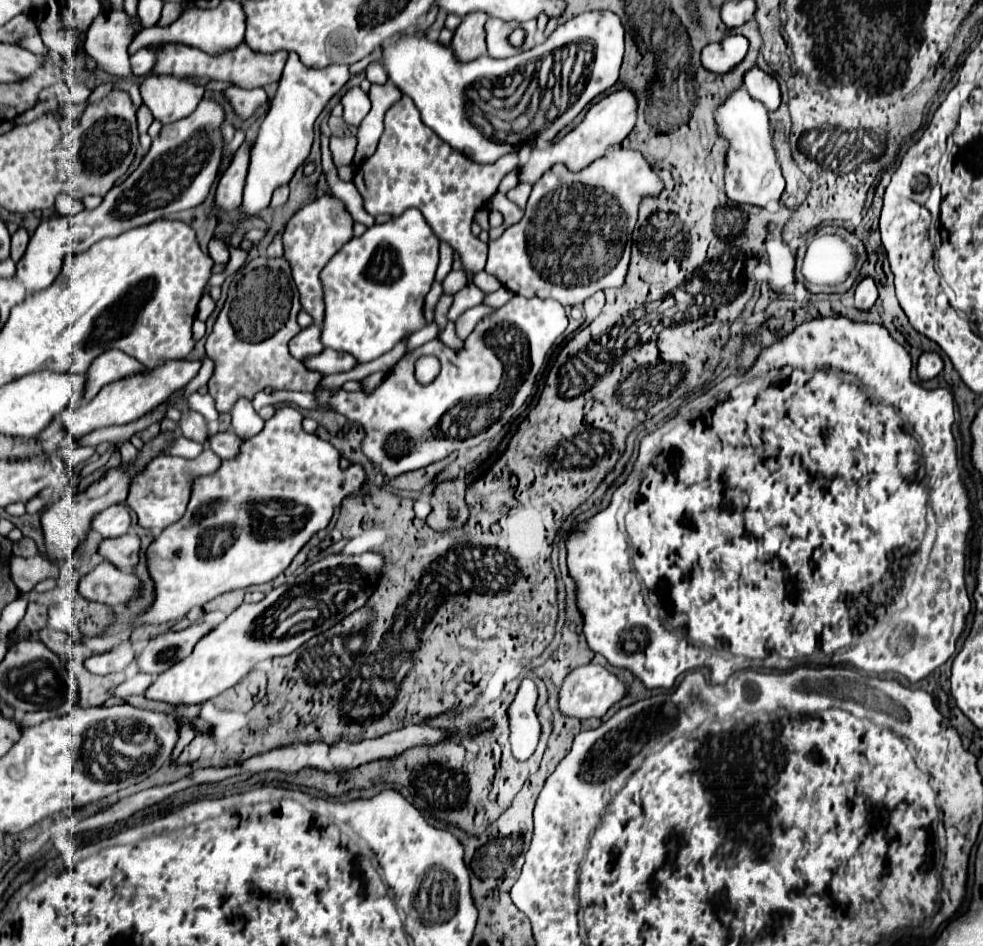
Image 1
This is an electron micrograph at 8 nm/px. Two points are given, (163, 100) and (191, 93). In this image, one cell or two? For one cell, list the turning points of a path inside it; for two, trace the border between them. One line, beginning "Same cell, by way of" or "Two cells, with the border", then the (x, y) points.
Same cell, by way of (177, 99)

